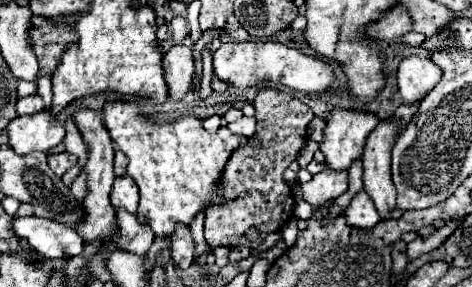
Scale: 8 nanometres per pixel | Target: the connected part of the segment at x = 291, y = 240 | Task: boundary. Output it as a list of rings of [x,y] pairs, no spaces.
[[[291,218],[291,226],[283,226],[281,234],[283,234],[283,238],[285,238],[287,246],[291,248],[291,246],[295,244],[295,240],[297,240],[297,234],[299,234],[299,228],[297,228],[297,220],[293,220],[293,218]]]

